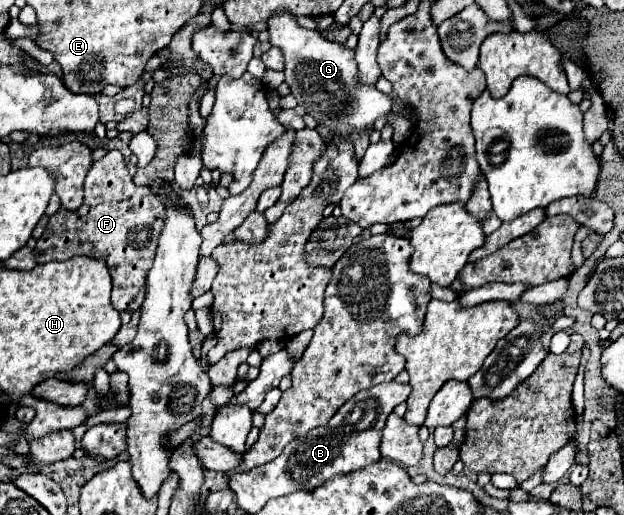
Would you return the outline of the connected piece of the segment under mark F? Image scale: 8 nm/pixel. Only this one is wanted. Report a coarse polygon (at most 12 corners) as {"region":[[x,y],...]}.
{"region":[[110,149],[36,261],[104,259],[112,305],[146,295],[164,203]]}

